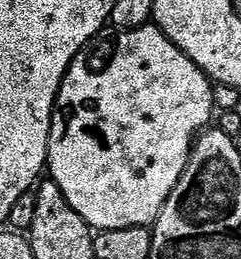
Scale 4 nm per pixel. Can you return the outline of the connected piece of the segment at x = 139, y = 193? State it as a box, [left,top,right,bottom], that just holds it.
[48,25,216,232]

